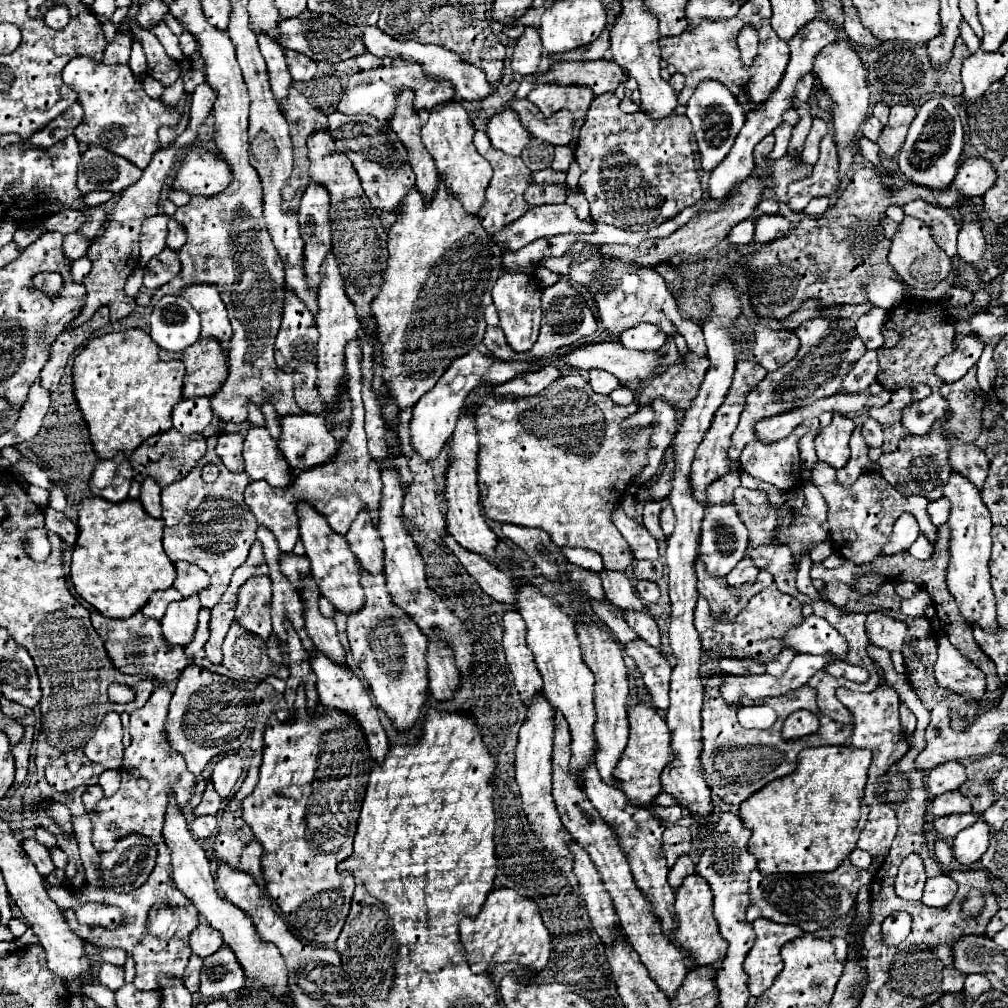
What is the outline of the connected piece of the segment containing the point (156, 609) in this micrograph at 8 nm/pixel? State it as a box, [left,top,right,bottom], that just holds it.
[141,589,181,619]

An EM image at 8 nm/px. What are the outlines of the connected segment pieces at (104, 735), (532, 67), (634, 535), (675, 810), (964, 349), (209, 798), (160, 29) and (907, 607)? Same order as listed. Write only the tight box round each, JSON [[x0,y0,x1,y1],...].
[[85,713,123,769],[511,27,543,77],[613,507,659,561],[655,805,681,823],[937,335,983,383],[195,781,221,817],[151,21,181,61],[901,589,933,615]]

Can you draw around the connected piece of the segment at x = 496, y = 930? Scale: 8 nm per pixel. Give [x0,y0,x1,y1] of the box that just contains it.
[459,889,551,973]

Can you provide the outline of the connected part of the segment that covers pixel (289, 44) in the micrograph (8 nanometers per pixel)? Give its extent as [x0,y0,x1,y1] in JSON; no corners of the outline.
[279,11,367,63]

